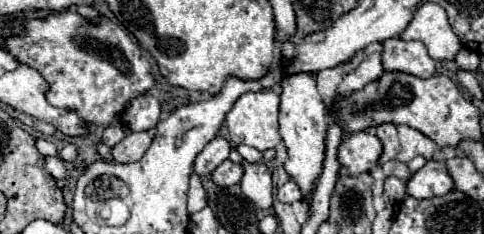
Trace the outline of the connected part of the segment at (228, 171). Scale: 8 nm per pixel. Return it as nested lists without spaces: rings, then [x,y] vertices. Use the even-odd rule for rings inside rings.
[[[225,160],[225,162],[211,174],[211,178],[213,178],[213,182],[215,182],[217,186],[229,188],[229,186],[237,184],[237,182],[243,178],[241,174],[243,174],[243,164],[233,162],[233,160]]]

